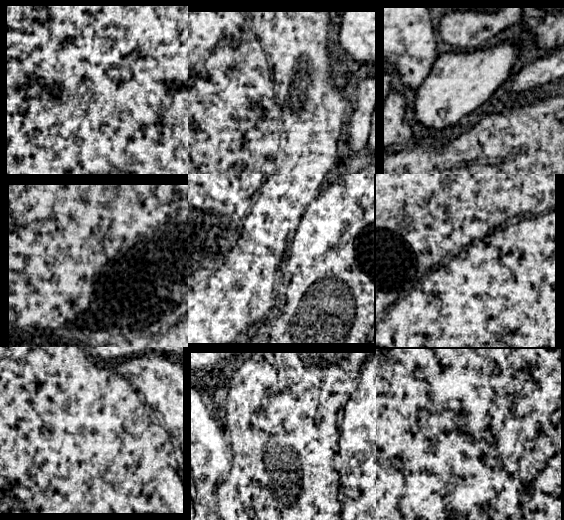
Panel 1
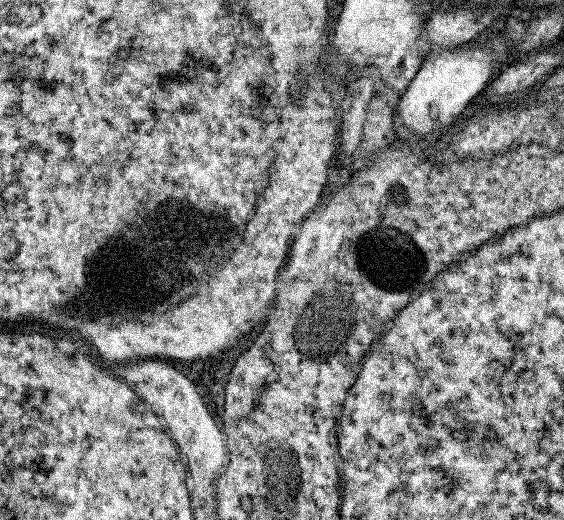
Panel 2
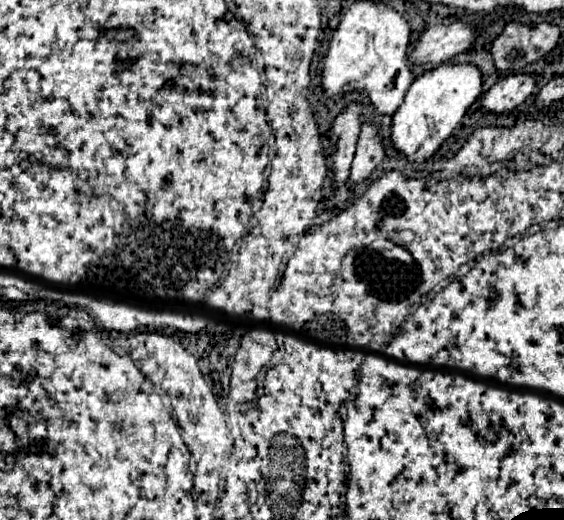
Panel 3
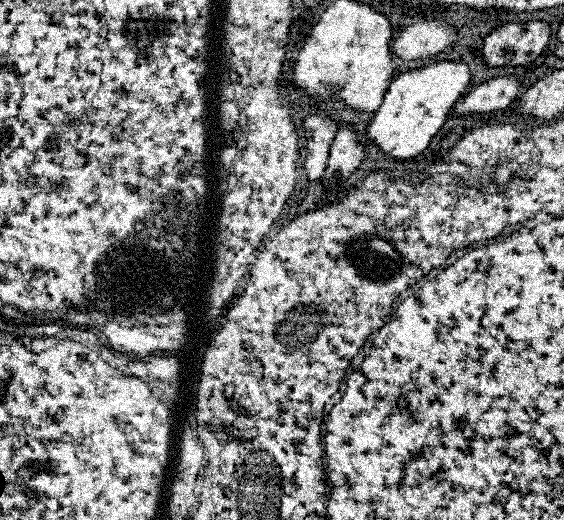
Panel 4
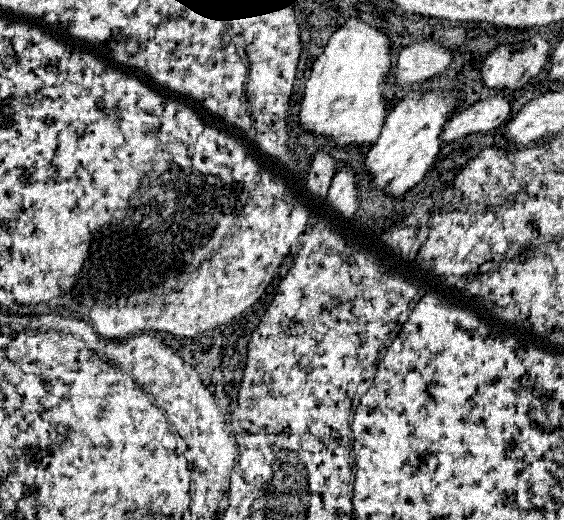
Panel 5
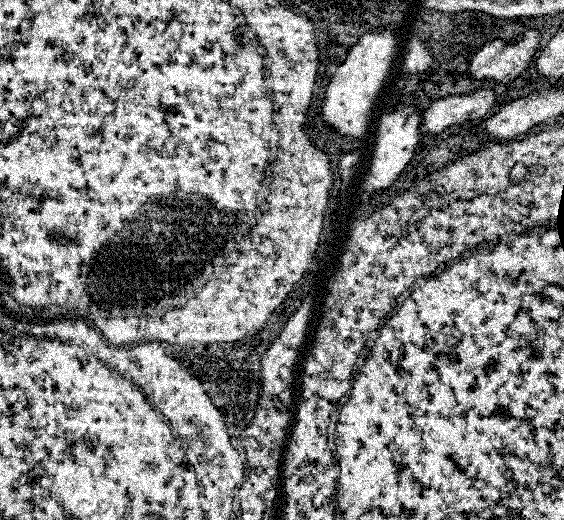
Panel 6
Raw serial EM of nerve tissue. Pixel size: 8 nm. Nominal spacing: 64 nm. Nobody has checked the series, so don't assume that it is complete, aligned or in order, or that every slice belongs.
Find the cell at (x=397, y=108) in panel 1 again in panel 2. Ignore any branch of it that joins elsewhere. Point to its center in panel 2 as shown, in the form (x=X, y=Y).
(x=380, y=129)

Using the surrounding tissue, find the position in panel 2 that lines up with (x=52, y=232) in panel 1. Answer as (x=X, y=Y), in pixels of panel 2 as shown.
(x=43, y=221)

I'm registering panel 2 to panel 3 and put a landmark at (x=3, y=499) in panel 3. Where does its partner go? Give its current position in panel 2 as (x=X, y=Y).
(x=0, y=514)

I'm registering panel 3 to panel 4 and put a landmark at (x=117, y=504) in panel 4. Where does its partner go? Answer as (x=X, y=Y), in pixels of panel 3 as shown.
(x=104, y=485)

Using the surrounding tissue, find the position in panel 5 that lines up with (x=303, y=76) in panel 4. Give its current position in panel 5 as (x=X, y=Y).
(x=316, y=94)

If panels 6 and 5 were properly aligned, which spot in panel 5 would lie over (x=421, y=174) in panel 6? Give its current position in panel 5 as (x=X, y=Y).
(x=431, y=197)

